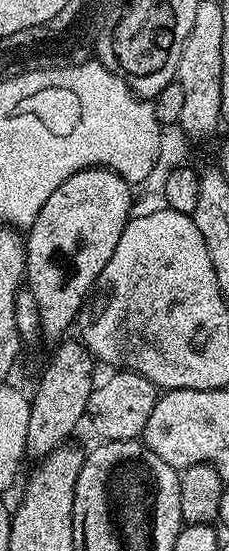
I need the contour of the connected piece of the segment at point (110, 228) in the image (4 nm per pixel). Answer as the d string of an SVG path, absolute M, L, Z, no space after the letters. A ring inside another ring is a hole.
M102 166L79 170L54 188L50 200L42 204L38 220L28 227L26 286L38 300L40 328L47 337L64 336L59 334L66 333L80 309L85 309L86 299L93 293L102 268L114 256L114 248L118 248L118 240L133 213L132 190L113 170Z

